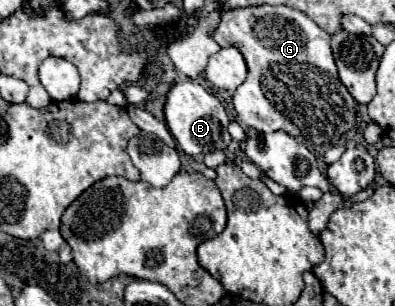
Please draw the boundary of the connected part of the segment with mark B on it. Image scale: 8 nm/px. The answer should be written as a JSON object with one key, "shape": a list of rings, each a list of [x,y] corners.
{"shape":[[[180,81],[168,91],[164,115],[168,131],[186,155],[200,155],[216,149],[224,151],[232,143],[232,137],[228,133],[228,115],[222,103],[196,81]]]}

